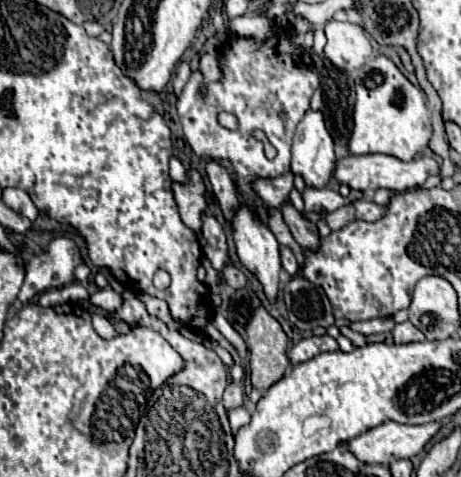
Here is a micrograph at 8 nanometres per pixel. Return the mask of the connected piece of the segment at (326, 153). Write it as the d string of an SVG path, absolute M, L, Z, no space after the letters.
M308 109L294 133L292 171L302 175L306 185L326 185L332 179L334 163L334 141L324 125L322 111Z

